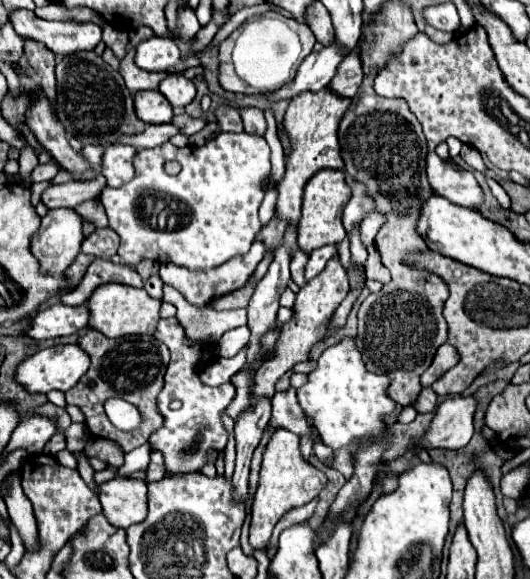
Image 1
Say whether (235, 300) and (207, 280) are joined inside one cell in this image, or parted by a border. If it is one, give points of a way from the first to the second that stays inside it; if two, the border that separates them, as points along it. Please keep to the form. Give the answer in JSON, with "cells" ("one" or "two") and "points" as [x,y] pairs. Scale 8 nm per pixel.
{"cells":"two","points":[[210,308],[210,302],[214,298],[233,293],[247,283],[257,265],[264,258],[266,250]]}

